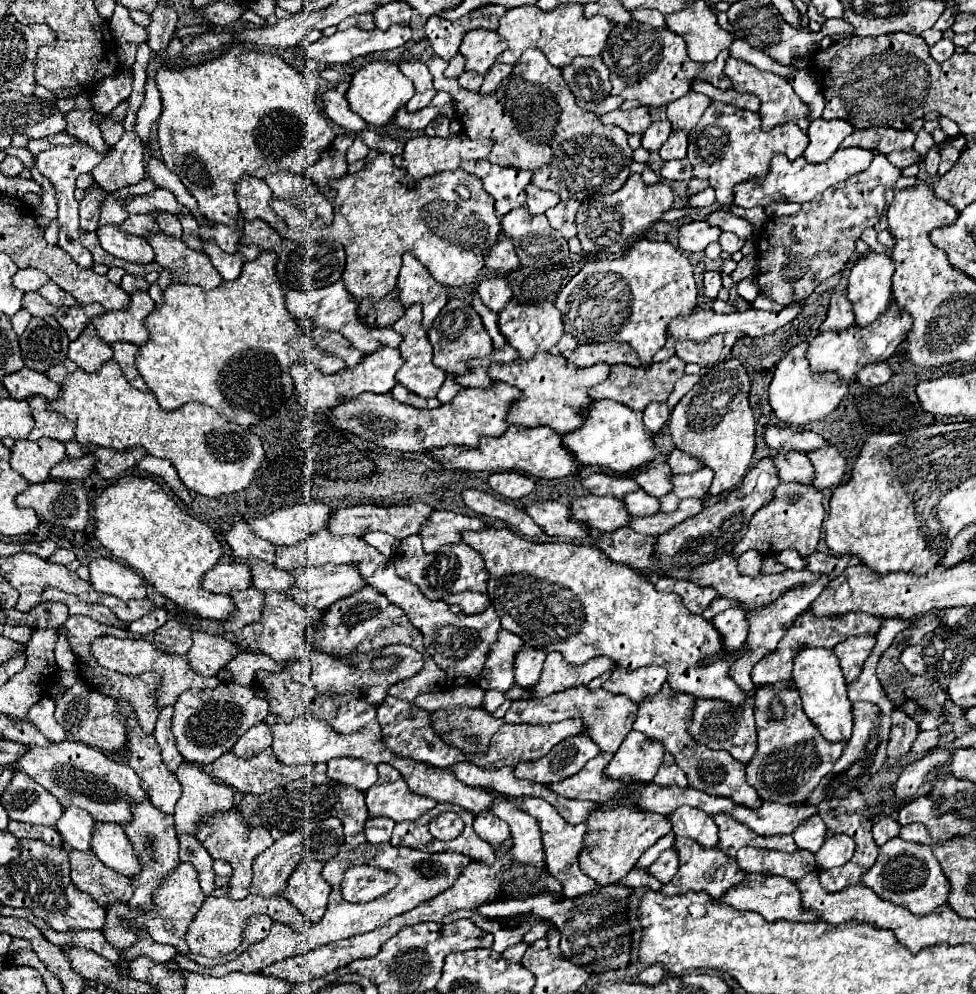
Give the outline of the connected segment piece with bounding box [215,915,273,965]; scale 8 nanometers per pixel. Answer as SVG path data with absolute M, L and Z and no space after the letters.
M255 915L253 919L249 919L249 923L247 923L247 927L245 927L245 935L243 935L241 947L237 947L233 953L229 953L229 955L225 955L225 957L215 957L217 965L235 959L235 957L237 957L239 953L243 953L249 945L253 945L253 943L265 939L267 933L269 933L269 929L271 929L271 925L273 925L273 921L271 921L267 915Z

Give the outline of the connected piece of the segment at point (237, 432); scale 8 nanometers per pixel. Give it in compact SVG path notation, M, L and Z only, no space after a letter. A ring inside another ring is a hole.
M115 359L105 363L105 367L95 373L85 373L77 369L73 375L69 375L69 383L61 389L61 397L57 401L49 401L49 407L53 407L53 411L63 415L71 423L75 423L75 437L81 445L99 445L115 451L145 447L149 455L169 459L175 465L183 485L189 491L195 491L205 497L221 497L247 489L257 477L257 471L265 459L261 439L255 433L251 433L247 427L227 421L207 405L187 403L183 409L163 411L153 393L141 393L139 389L131 387L131 383L117 367Z

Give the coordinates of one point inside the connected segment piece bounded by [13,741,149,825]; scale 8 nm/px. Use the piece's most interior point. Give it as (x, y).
(77, 774)

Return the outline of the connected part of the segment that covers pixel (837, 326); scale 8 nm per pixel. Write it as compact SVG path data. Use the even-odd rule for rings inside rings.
M833 293L831 303L829 303L827 319L819 327L819 333L845 331L845 329L849 329L853 325L855 325L855 321L853 321L853 311L851 311L849 299L845 297L845 293Z

